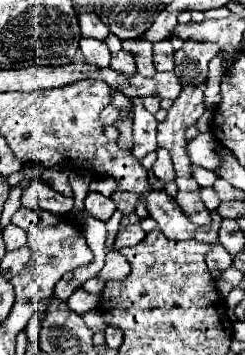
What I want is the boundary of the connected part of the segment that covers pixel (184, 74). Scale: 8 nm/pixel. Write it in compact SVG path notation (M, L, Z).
M184 42L182 50L174 54L174 74L178 76L182 86L198 86L198 82L206 82L208 64L218 54L218 50L220 48L210 42Z

